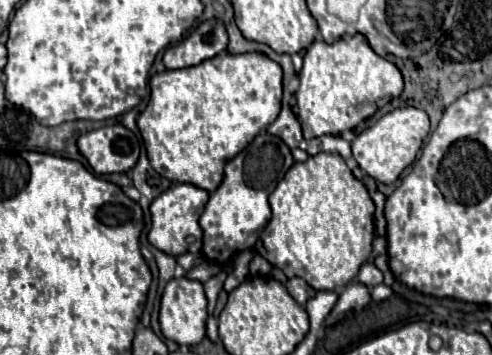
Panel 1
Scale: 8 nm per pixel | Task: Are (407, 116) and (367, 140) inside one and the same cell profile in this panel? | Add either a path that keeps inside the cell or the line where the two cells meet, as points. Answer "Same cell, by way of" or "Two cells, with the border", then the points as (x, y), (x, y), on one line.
Same cell, by way of (385, 125)

